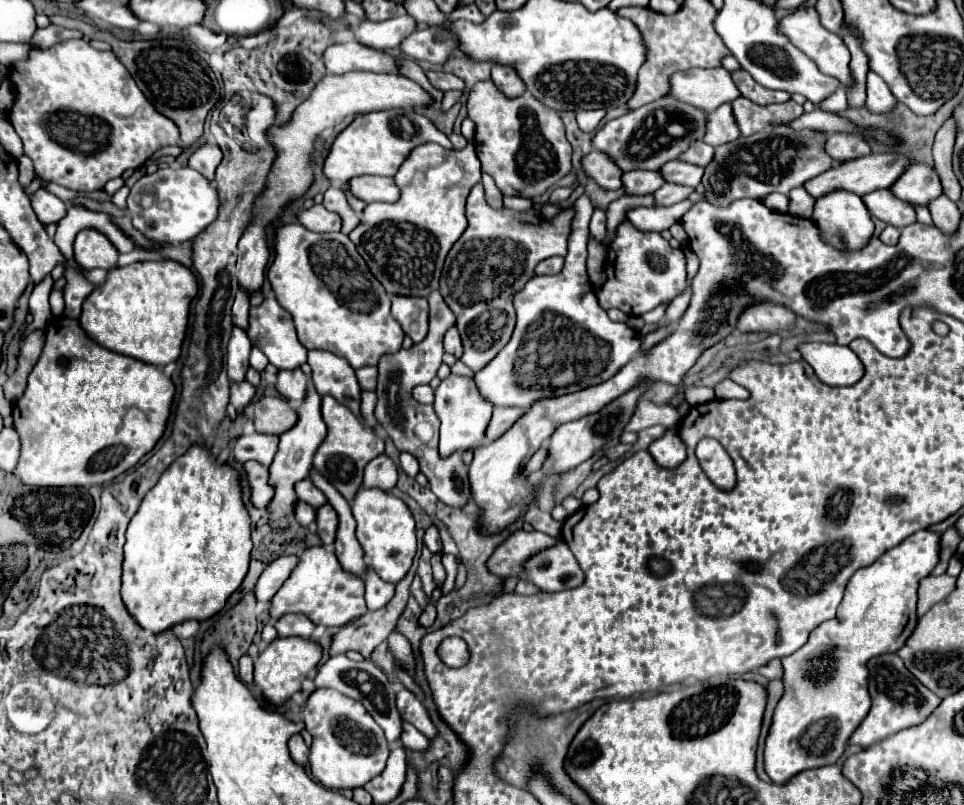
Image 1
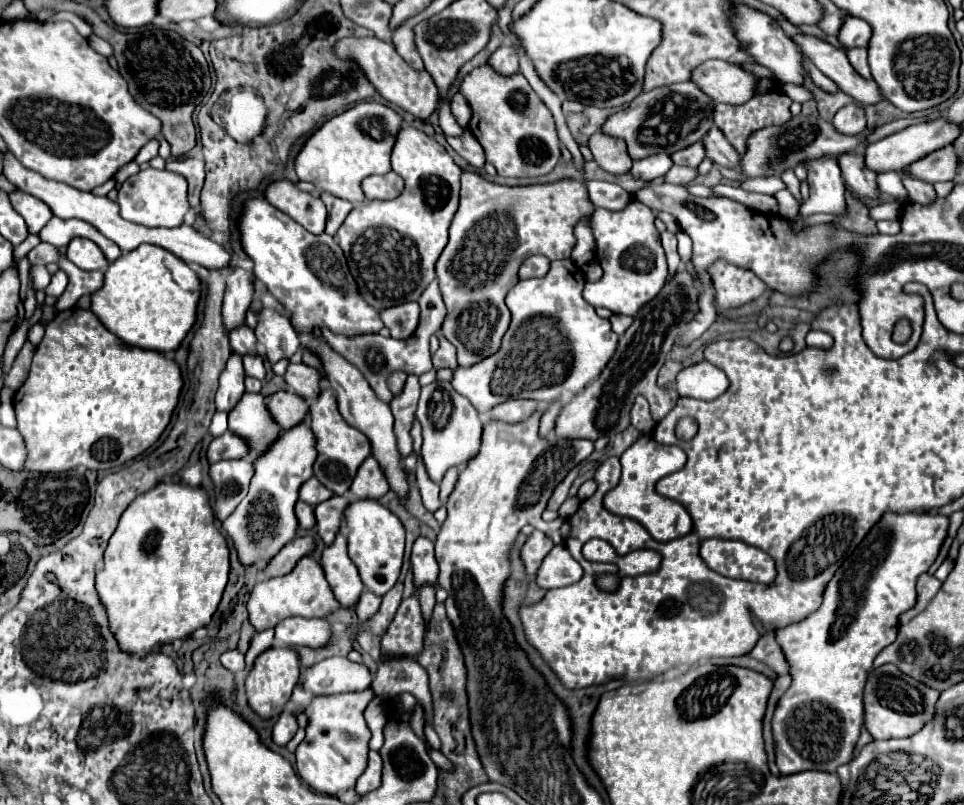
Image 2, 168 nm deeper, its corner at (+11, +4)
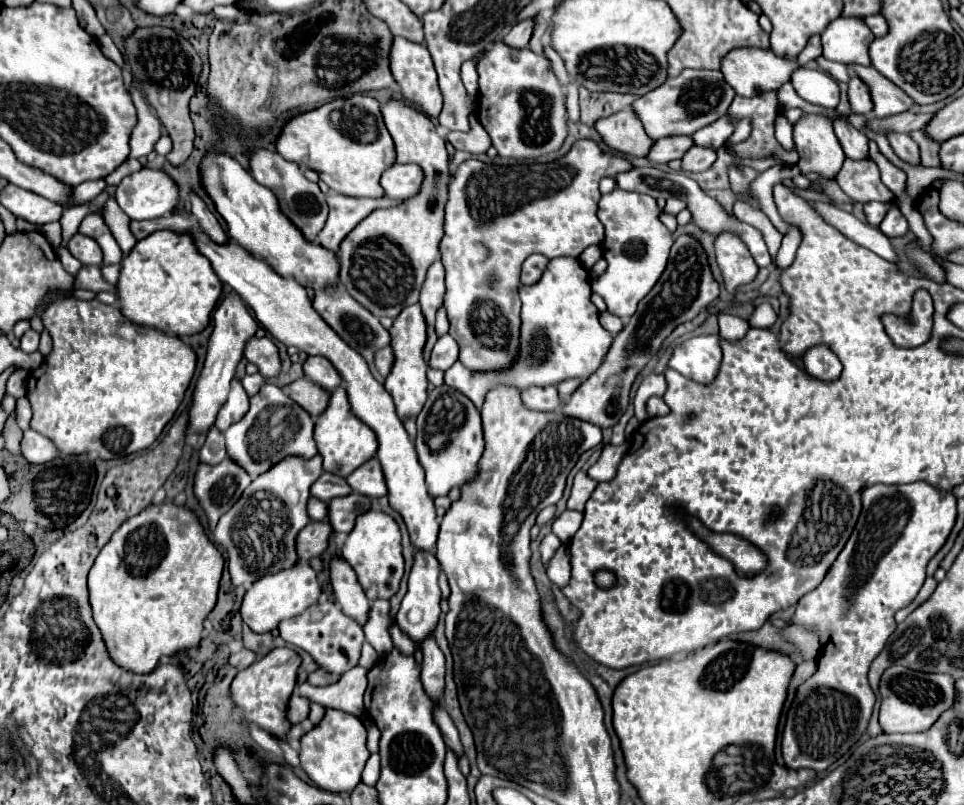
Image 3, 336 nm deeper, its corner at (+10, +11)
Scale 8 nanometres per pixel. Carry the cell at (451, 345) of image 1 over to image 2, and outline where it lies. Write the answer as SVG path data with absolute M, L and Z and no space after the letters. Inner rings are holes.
M440 336L440 348L432 354L432 364L434 364L434 370L440 370L440 368L450 368L450 370L456 370L456 348L442 336Z

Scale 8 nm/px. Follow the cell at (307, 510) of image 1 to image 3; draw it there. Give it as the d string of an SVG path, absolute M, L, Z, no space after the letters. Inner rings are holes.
M311 497L307 503L307 513L309 513L311 521L323 521L327 517L327 503Z

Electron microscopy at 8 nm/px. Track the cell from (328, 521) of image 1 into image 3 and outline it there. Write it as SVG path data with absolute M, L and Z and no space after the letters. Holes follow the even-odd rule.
M349 493L345 497L335 497L327 505L329 513L327 519L337 533L349 533L355 525L357 515L361 515L365 509L369 509L369 497L359 493Z

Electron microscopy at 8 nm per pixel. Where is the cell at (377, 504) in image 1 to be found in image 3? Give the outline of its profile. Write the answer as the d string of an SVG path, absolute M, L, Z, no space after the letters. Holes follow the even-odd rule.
M369 509L369 511L361 513L355 521L353 531L347 535L347 541L341 549L341 555L355 569L359 583L361 583L369 601L389 599L393 595L393 591L399 589L399 581L403 577L401 529L391 515L387 515L379 509Z

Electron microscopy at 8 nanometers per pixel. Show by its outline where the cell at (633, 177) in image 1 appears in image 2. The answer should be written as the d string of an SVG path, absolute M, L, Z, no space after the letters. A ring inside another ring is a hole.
M652 154L652 158L642 158L640 162L634 162L632 166L632 176L642 178L642 180L654 180L664 176L672 168L672 158L670 154Z

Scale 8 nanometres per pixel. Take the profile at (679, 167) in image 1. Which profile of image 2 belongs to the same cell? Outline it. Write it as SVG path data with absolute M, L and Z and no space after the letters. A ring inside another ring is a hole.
M696 142L696 144L692 144L692 146L686 146L684 150L678 150L676 154L672 154L674 164L694 166L694 168L696 168L704 158L706 158L706 154L704 154L704 144L702 144L702 142Z

